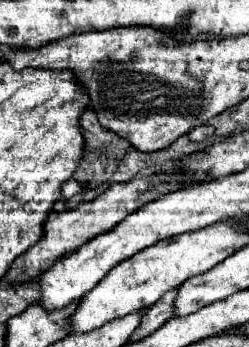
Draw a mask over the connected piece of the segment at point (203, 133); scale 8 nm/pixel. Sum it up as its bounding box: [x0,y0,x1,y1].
[188,124,214,142]

